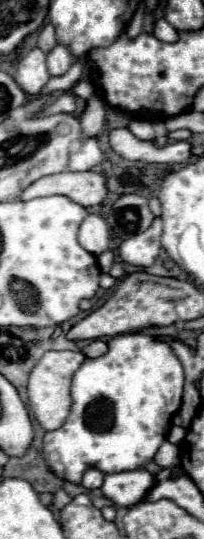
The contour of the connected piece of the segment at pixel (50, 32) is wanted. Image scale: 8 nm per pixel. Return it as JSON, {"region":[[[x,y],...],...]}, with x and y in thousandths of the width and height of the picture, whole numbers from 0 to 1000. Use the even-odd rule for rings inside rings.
{"region":[[[221,46],[221,50],[191,58],[191,80],[181,80],[181,87],[191,87],[201,95],[240,98],[270,83],[279,83],[279,76],[270,76],[270,54],[260,54],[250,46]]]}

